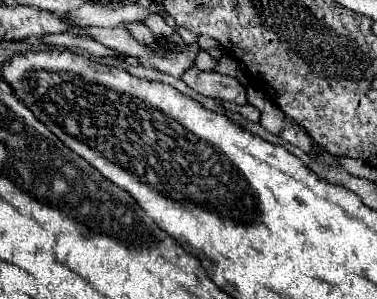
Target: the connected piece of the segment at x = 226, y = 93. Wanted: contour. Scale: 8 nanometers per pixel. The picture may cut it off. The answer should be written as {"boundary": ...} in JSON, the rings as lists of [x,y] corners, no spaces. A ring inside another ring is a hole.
{"boundary":[[[196,66],[190,68],[182,80],[198,94],[218,98],[222,102],[232,102],[232,104],[246,104],[246,88],[230,76],[218,74],[218,72],[202,72]]]}

